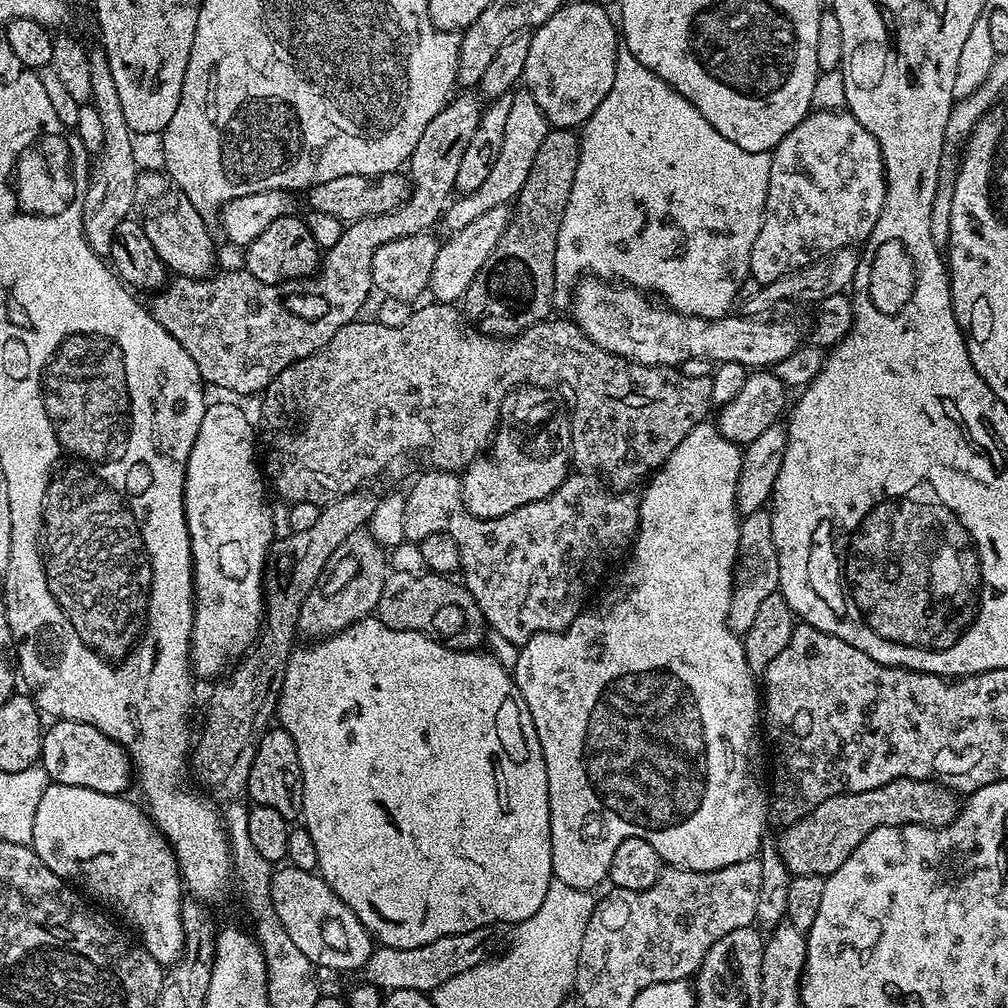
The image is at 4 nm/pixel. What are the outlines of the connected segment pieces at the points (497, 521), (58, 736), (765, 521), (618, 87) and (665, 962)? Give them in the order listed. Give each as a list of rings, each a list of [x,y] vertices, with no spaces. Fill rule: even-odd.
[[[439,470],[427,471],[413,482],[412,489],[406,492],[404,496],[404,513],[406,514],[405,541],[419,542],[422,538],[426,538],[426,534],[431,532],[450,534],[450,538],[454,538],[454,542],[458,542],[462,583],[467,588],[468,593],[474,598],[474,602],[478,602],[478,606],[484,615],[485,625],[491,631],[502,634],[502,638],[506,638],[518,646],[525,644],[531,636],[539,632],[562,632],[564,629],[569,628],[574,622],[574,618],[580,615],[589,603],[588,595],[591,594],[592,587],[599,582],[600,575],[607,570],[608,563],[615,556],[620,556],[623,552],[625,555],[631,549],[632,541],[636,538],[636,531],[640,528],[640,500],[637,493],[632,490],[609,490],[602,483],[601,477],[596,474],[569,475],[568,479],[564,480],[548,497],[544,497],[540,501],[530,502],[529,505],[519,506],[518,509],[514,509],[508,514],[503,514],[501,517],[484,520],[482,517],[472,516],[463,504],[463,498],[460,497],[461,477],[457,473]]]
[[[56,720],[49,728],[47,725],[42,732],[39,763],[44,765],[48,779],[53,784],[82,786],[107,796],[127,793],[128,783],[134,780],[132,757],[126,749],[86,722]]]
[[[767,507],[743,517],[740,547],[742,551],[732,577],[732,597],[728,611],[728,628],[737,634],[750,630],[760,603],[765,598],[770,598],[770,594],[777,592],[780,586],[778,550],[774,546],[772,533],[772,513]]]
[[[642,62],[632,64],[632,73],[628,76],[618,69],[614,70],[614,86],[612,92],[606,94],[608,104],[602,104],[608,108],[606,110],[597,110],[596,115],[591,116],[589,121],[592,124],[592,192],[576,192],[576,208],[571,208],[569,204],[562,214],[562,226],[558,230],[558,238],[556,239],[556,257],[554,258],[554,274],[556,275],[557,285],[561,289],[567,290],[575,289],[576,285],[581,283],[582,278],[592,277],[601,280],[610,280],[616,282],[623,282],[631,284],[634,288],[647,290],[649,293],[661,292],[665,296],[667,307],[684,313],[685,316],[700,316],[703,320],[717,320],[719,316],[727,316],[733,311],[732,303],[737,303],[739,287],[750,273],[748,267],[750,266],[750,250],[754,250],[754,238],[758,238],[758,230],[762,226],[762,218],[764,217],[764,207],[766,206],[766,194],[770,186],[770,166],[772,165],[771,152],[751,152],[750,150],[742,150],[742,146],[734,146],[734,142],[730,142],[730,138],[722,138],[722,134],[718,134],[718,130],[714,130],[714,126],[710,126],[710,122],[706,122],[706,118],[702,118],[699,110],[691,104],[682,94],[678,94],[678,90],[674,90],[670,85],[664,81],[661,76],[654,74]]]
[[[753,858],[751,860],[743,860],[742,862],[734,862],[734,866],[726,866],[713,872],[692,872],[688,868],[668,866],[661,871],[658,882],[654,882],[654,886],[650,886],[641,892],[638,890],[612,888],[608,890],[604,897],[599,897],[596,900],[596,908],[590,914],[590,926],[586,926],[588,936],[584,935],[582,938],[584,960],[578,960],[576,976],[628,976],[628,984],[632,984],[632,988],[636,988],[636,984],[647,984],[647,986],[650,986],[658,982],[674,982],[675,980],[688,980],[695,977],[706,958],[706,954],[710,950],[710,946],[714,946],[714,942],[718,942],[718,938],[730,934],[730,930],[738,930],[739,928],[746,928],[756,924],[758,886],[762,886],[762,866],[759,859]]]

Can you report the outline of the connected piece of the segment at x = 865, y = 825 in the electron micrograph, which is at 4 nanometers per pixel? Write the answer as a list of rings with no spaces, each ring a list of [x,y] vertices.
[[[898,778],[874,790],[843,792],[841,796],[826,798],[826,802],[814,806],[810,814],[787,825],[784,833],[779,833],[780,857],[793,876],[814,874],[827,878],[831,872],[838,870],[838,866],[842,866],[842,862],[846,862],[846,858],[850,858],[850,854],[854,854],[858,842],[862,842],[862,838],[866,838],[866,834],[874,829],[903,824],[945,828],[956,820],[961,807],[961,797],[936,780]]]

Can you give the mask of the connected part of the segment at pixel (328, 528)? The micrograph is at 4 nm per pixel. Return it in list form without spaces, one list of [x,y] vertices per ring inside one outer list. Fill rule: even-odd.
[[[357,490],[323,505],[314,526],[307,530],[289,531],[288,536],[281,540],[280,537],[273,539],[272,547],[268,549],[260,635],[213,690],[208,700],[204,733],[201,736],[199,733],[190,756],[190,772],[192,768],[192,776],[197,780],[195,783],[217,802],[236,802],[245,795],[258,742],[273,723],[280,704],[288,658],[294,651],[295,640],[298,640],[298,614],[302,610],[302,602],[306,602],[306,594],[310,594],[318,582],[330,554],[334,554],[350,534],[361,531],[374,514],[378,496],[368,491]]]

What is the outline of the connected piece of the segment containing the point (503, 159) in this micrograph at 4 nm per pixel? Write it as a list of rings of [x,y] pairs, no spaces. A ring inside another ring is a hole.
[[[516,90],[511,93],[511,98],[510,114],[506,118],[506,138],[502,138],[502,150],[498,154],[498,162],[494,162],[486,182],[482,182],[478,190],[465,193],[456,198],[460,200],[453,199],[449,203],[442,217],[442,224],[448,227],[449,233],[462,230],[462,226],[470,226],[470,222],[486,214],[486,210],[494,210],[503,204],[511,205],[519,196],[530,174],[530,166],[534,166],[534,154],[538,154],[538,146],[542,146],[550,125],[542,114],[538,102],[534,102],[534,94],[526,90]]]

